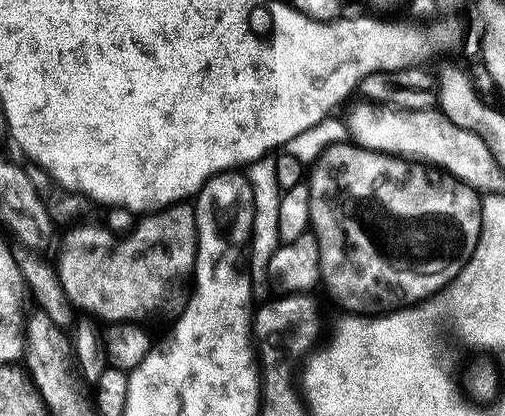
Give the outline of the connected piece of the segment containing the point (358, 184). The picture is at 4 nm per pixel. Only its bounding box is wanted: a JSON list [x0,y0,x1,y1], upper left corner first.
[306,142,482,316]

